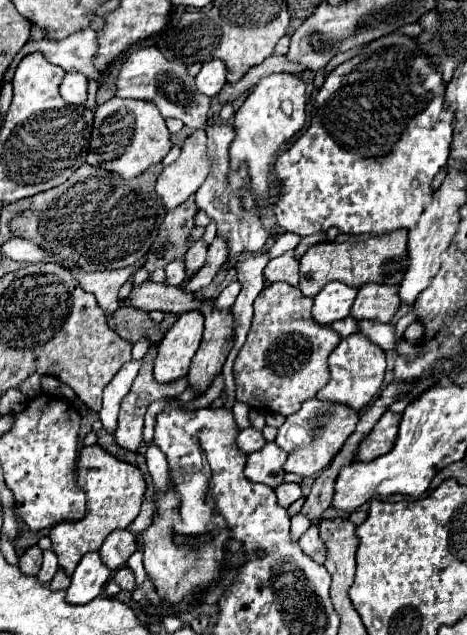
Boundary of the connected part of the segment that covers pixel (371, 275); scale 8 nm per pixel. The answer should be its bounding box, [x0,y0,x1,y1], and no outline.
[299,230,407,296]

